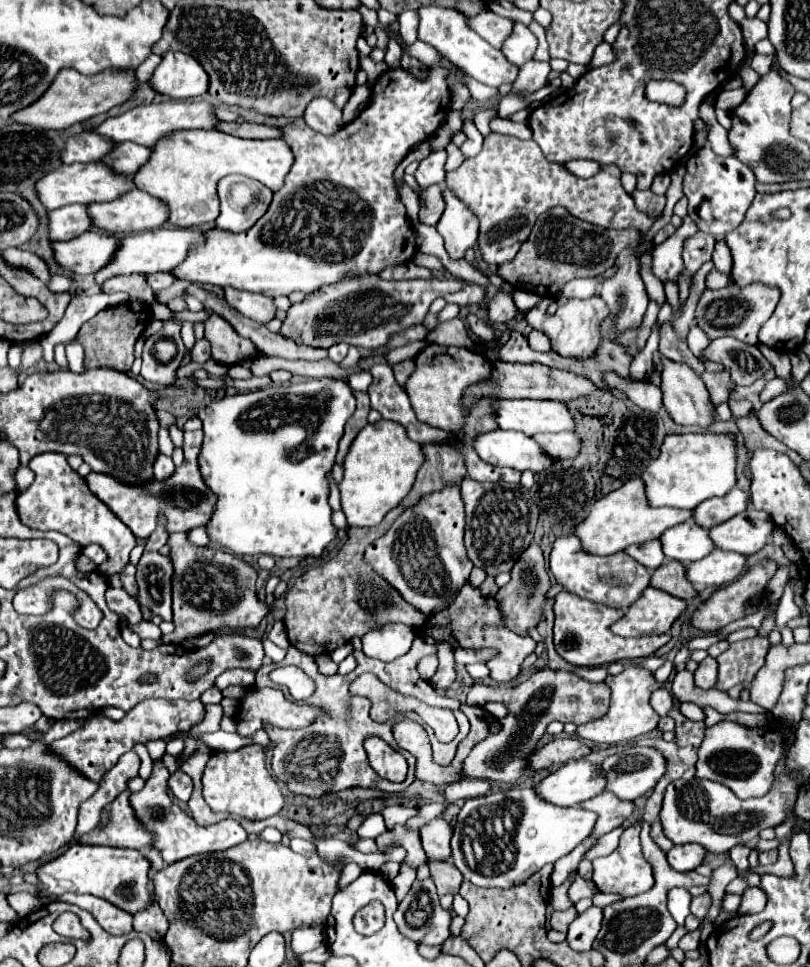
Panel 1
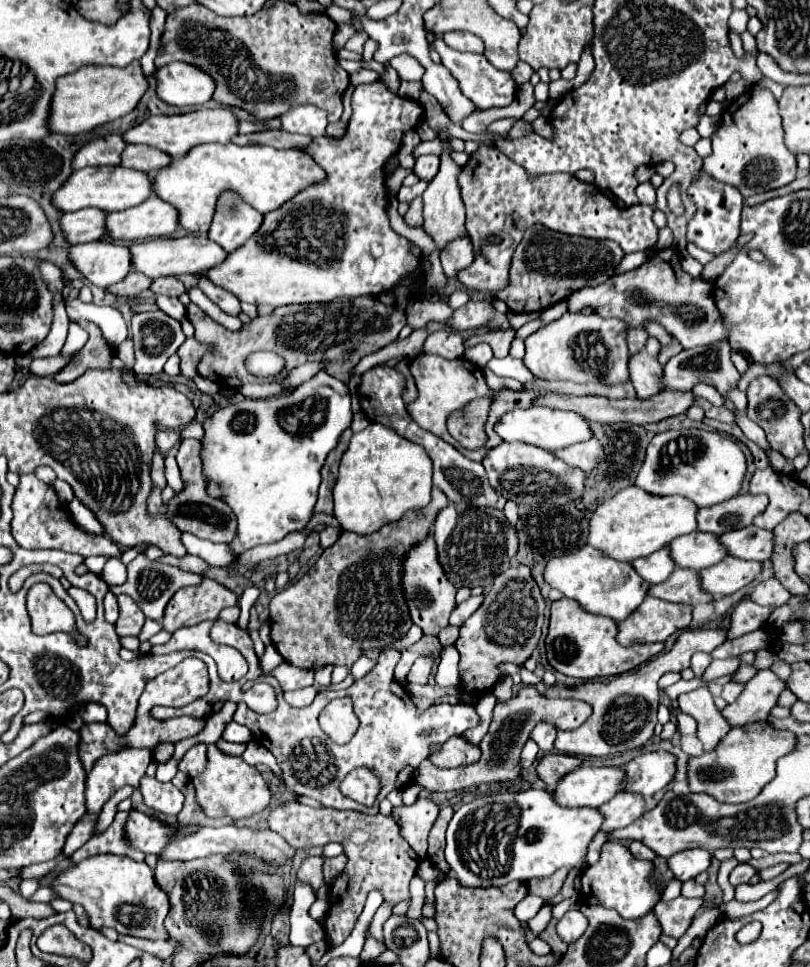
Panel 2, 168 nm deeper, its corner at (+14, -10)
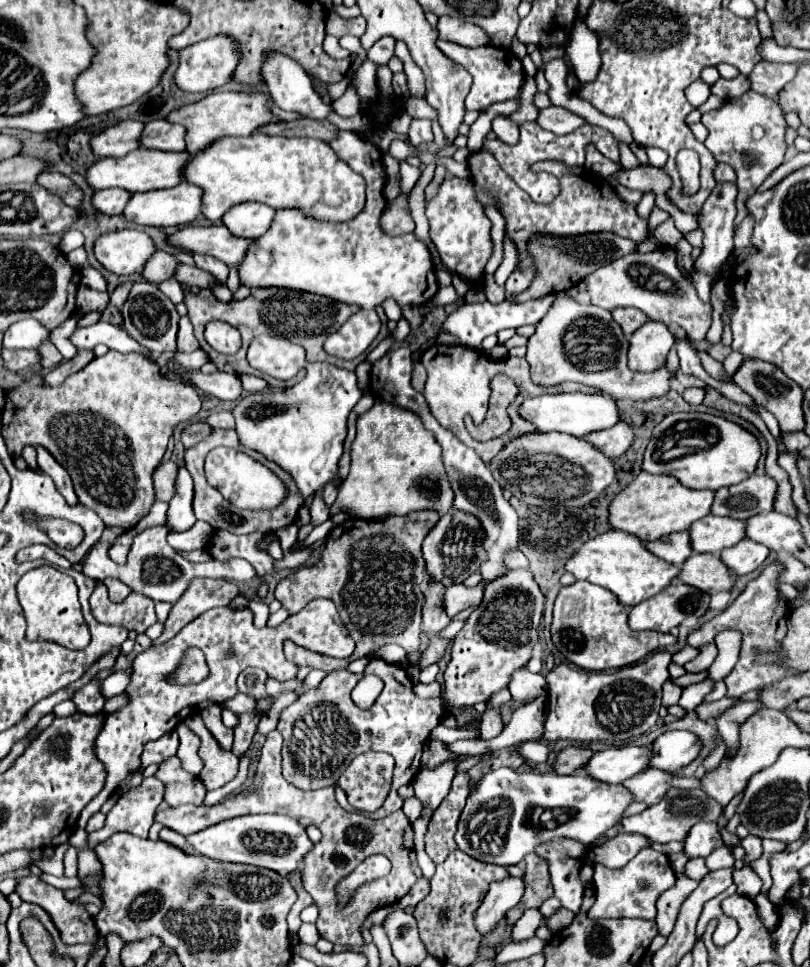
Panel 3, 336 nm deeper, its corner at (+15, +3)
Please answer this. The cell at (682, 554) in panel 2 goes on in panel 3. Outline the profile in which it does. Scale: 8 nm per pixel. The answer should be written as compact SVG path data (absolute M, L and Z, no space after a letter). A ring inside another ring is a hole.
M706 516L704 520L698 520L690 528L692 536L692 548L696 552L712 552L720 554L724 548L730 548L738 544L742 538L746 538L746 522L734 520L734 518L722 518L722 516Z

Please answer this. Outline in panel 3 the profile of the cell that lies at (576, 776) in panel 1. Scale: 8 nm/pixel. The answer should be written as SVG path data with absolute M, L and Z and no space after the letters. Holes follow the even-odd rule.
M622 746L596 752L584 766L584 772L596 780L620 784L650 766L652 746Z

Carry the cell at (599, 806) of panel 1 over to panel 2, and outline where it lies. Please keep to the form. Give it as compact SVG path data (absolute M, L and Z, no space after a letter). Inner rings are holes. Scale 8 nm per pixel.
M617 793L611 801L599 807L603 815L601 831L615 831L621 827L627 827L637 817L641 817L647 811L647 803L641 795L633 793Z

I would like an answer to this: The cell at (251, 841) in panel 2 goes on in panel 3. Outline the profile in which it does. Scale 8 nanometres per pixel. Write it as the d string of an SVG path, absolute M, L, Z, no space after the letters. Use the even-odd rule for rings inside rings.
M258 814L240 816L236 820L224 820L224 824L214 824L204 832L188 836L188 842L194 846L196 852L204 856L270 868L282 876L296 872L300 860L306 856L306 852L312 850L312 842L306 834L306 828L286 814Z

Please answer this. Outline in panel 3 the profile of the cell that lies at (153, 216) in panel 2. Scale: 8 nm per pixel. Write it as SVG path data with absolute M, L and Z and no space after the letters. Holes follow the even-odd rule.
M178 184L178 188L168 190L152 190L152 192L138 192L132 196L132 202L128 202L128 208L124 210L124 216L140 226L156 226L156 228L174 228L184 226L196 220L202 210L202 188L196 188L194 184Z

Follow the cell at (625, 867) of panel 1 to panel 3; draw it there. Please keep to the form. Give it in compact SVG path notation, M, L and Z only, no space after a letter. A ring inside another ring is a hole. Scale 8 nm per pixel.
M644 848L640 850L626 866L618 870L610 870L604 866L594 866L594 896L596 902L588 910L588 918L642 918L642 920L654 920L656 918L656 900L658 896L668 890L674 884L674 872L670 868L670 862L664 854ZM640 882L646 882L648 886L642 888Z

